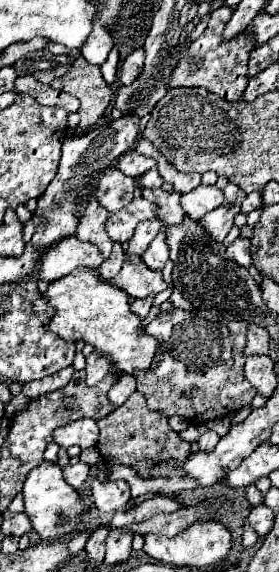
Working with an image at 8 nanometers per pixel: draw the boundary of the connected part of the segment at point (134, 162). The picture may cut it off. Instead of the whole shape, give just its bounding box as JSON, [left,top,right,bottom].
[117,151,155,177]

